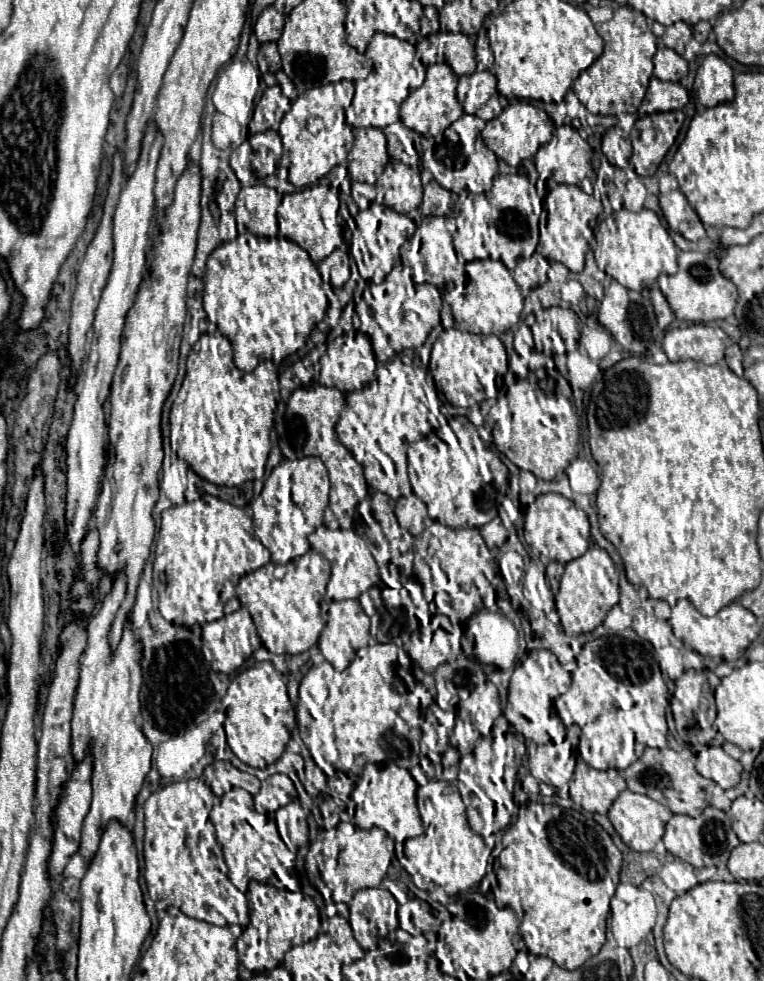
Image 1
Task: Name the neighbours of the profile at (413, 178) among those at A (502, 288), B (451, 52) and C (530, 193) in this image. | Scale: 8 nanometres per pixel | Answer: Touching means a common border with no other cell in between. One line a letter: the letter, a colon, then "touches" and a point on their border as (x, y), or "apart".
A: apart
B: apart
C: apart

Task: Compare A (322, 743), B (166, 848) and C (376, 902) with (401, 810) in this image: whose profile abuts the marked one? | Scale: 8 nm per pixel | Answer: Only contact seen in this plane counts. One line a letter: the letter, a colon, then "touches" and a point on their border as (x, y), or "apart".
A: touches (376, 762)
B: apart
C: apart

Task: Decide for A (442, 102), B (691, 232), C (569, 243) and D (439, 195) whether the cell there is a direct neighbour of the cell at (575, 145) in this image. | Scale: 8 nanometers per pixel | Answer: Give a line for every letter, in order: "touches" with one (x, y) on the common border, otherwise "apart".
A: apart
B: apart
C: touches (568, 184)
D: apart

